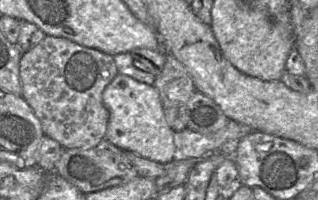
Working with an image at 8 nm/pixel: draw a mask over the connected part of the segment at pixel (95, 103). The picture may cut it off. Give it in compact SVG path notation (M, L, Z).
M49 35L23 52L19 62L22 97L39 119L44 135L65 148L92 148L105 139L109 112L103 104L102 94L117 74L118 70L112 55L84 47L63 37Z

